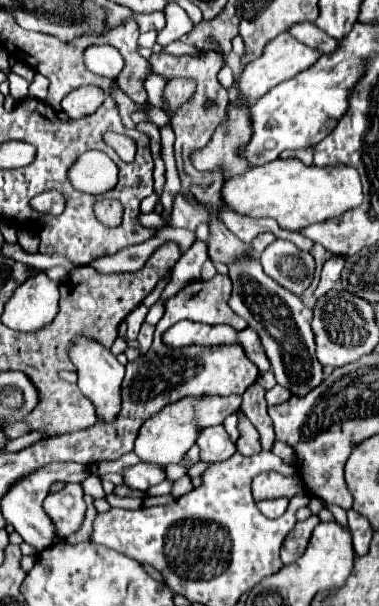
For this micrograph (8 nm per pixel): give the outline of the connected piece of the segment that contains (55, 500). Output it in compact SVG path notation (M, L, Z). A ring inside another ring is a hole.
M66 484L60 492L46 496L42 508L52 520L58 538L66 538L68 534L80 528L86 512L86 504L82 496L84 494L80 484Z

